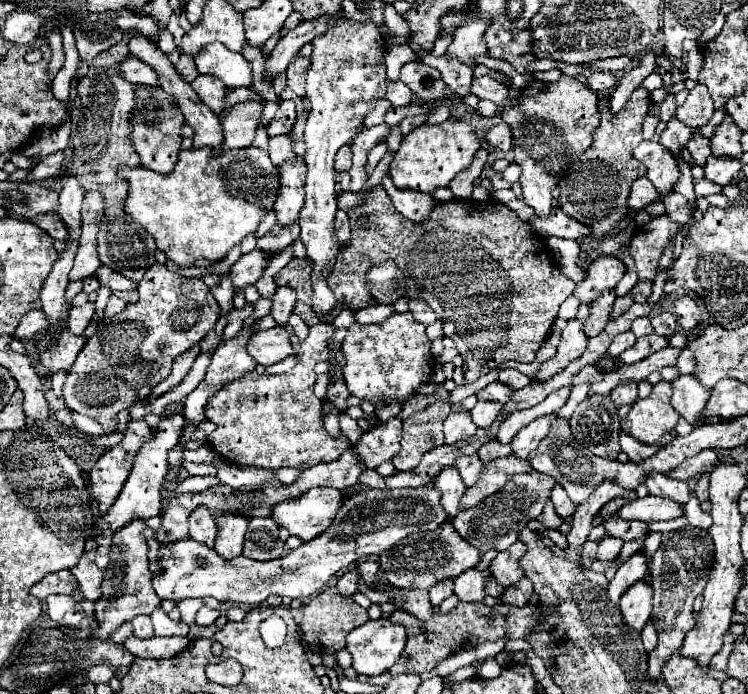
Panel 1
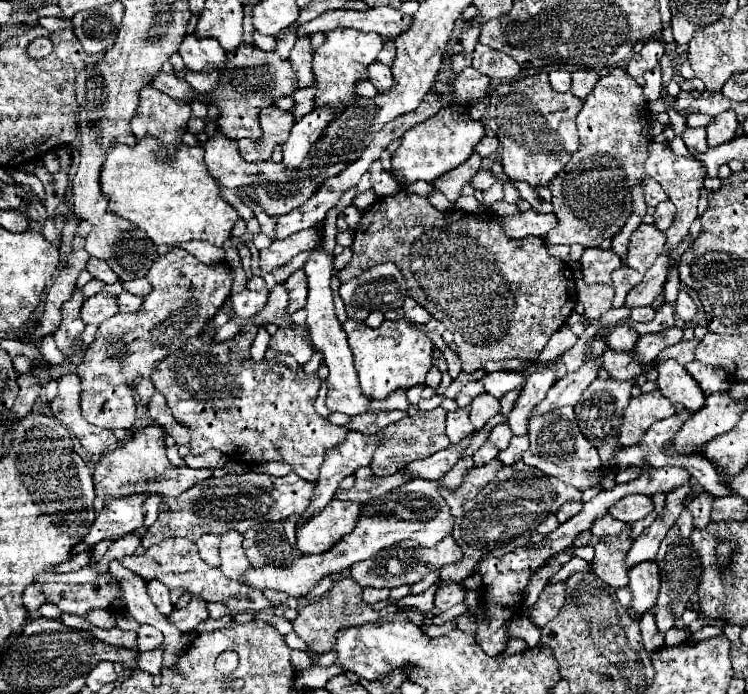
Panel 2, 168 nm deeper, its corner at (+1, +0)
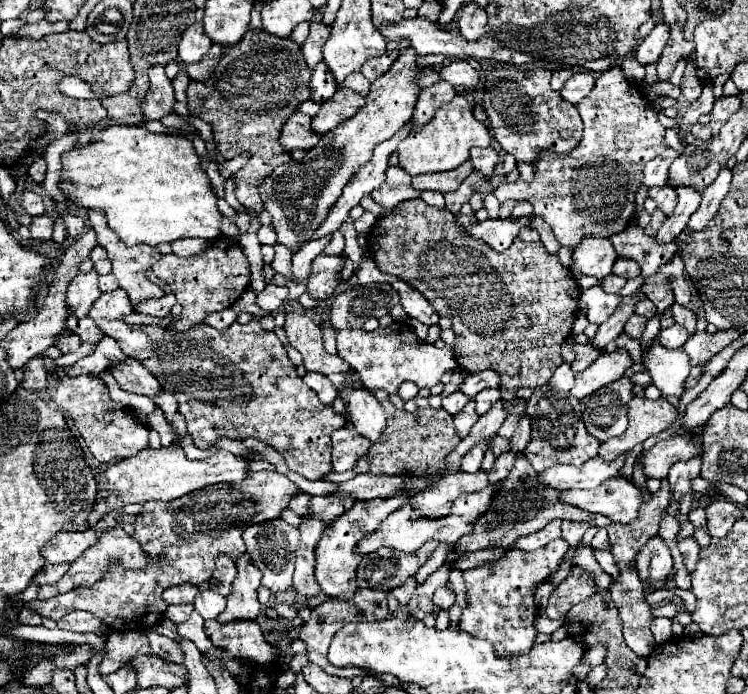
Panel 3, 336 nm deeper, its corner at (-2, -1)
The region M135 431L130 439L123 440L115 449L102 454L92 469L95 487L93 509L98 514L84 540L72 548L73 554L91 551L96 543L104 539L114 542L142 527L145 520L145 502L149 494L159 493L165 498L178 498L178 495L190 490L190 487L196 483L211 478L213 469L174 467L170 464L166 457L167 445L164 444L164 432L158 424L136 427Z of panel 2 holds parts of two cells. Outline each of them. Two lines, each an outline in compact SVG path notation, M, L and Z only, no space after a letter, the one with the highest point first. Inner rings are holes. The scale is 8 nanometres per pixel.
M158 424L136 427L135 431L130 439L123 440L115 449L102 454L92 469L95 487L94 512L102 511L110 499L122 498L125 495L159 493L165 498L178 498L178 495L190 490L196 483L211 478L213 469L174 467L170 464L166 457L164 432Z
M149 494L125 495L110 499L99 511L90 532L81 543L72 548L72 553L91 551L98 542L114 542L127 533L132 533L144 525L145 502Z

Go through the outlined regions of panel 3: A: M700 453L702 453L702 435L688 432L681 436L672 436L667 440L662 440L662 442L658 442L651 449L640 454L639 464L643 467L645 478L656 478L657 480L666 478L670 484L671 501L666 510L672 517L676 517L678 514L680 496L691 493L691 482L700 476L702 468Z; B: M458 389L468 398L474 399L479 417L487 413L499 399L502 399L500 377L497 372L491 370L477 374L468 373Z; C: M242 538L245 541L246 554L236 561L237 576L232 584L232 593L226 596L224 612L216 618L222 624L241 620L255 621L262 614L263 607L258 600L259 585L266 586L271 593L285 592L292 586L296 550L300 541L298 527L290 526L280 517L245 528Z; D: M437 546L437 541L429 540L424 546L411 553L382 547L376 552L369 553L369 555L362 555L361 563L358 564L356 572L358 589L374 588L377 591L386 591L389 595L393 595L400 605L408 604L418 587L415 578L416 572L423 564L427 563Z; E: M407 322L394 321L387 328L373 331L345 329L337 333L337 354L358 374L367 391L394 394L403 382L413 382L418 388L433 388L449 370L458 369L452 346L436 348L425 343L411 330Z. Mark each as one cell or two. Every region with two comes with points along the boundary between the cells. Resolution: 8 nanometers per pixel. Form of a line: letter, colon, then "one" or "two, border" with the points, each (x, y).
A: two, border (699, 455), (677, 461), (668, 470), (666, 477)
B: two, border (500, 388), (484, 388), (473, 398)
C: two, border (246, 553), (249, 560), (260, 572), (261, 584)
D: two, border (414, 576), (412, 575), (402, 584), (392, 587), (387, 592)
E: one

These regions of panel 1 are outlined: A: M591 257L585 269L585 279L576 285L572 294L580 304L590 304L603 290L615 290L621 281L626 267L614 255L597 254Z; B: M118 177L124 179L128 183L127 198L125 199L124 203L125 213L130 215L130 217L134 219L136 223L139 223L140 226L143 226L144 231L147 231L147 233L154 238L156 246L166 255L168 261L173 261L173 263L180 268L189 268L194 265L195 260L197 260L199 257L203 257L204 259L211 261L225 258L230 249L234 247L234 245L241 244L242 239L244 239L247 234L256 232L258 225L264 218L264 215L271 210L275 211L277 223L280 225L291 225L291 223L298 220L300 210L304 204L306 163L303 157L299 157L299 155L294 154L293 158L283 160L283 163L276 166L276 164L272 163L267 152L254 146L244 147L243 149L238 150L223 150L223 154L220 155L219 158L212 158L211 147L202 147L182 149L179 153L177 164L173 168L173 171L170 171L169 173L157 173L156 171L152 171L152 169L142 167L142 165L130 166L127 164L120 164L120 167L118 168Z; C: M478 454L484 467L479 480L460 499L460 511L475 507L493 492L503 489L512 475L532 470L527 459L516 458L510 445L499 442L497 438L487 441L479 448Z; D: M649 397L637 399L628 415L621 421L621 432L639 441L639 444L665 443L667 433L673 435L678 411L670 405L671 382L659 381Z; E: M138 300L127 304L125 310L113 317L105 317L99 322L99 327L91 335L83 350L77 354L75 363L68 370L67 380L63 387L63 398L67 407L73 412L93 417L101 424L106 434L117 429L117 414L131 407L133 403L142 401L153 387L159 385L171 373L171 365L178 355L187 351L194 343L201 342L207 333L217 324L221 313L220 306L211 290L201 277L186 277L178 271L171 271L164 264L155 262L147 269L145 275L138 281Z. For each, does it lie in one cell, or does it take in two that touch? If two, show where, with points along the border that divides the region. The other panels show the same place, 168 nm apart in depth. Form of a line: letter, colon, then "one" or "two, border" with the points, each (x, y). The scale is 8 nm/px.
A: one
B: two, border (277, 166), (278, 193), (272, 204), (274, 209)
C: two, border (511, 454), (492, 458), (484, 464)
D: one
E: one

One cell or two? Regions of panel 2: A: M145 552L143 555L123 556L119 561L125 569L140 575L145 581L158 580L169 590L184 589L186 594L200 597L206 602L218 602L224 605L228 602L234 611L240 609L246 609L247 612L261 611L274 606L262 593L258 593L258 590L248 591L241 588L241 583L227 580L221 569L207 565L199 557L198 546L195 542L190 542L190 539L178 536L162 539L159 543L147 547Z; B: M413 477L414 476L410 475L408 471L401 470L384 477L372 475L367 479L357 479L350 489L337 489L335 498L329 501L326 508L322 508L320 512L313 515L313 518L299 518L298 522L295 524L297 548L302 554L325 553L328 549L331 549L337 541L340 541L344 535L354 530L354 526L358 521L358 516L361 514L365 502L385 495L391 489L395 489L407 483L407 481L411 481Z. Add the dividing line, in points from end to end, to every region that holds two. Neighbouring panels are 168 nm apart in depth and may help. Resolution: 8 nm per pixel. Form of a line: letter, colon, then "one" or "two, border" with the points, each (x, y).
A: one
B: two, border (334, 498), (356, 501), (362, 504)

